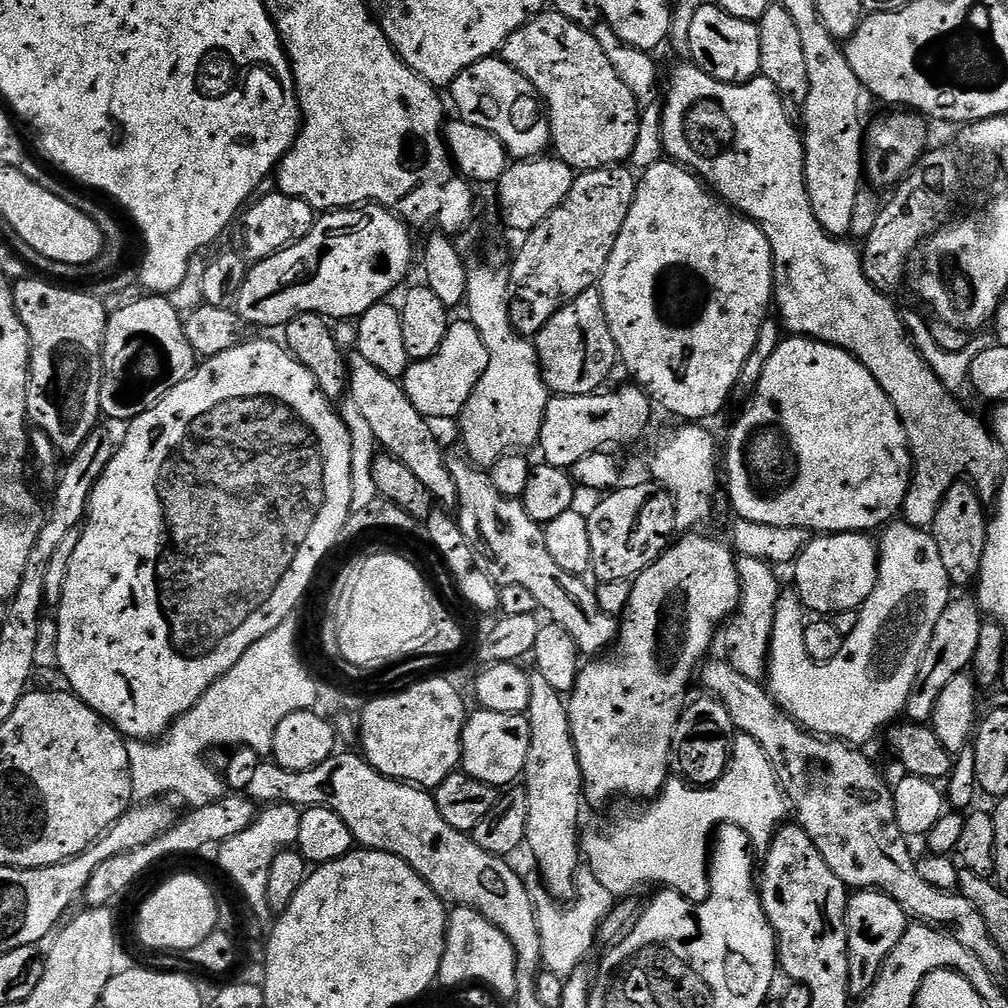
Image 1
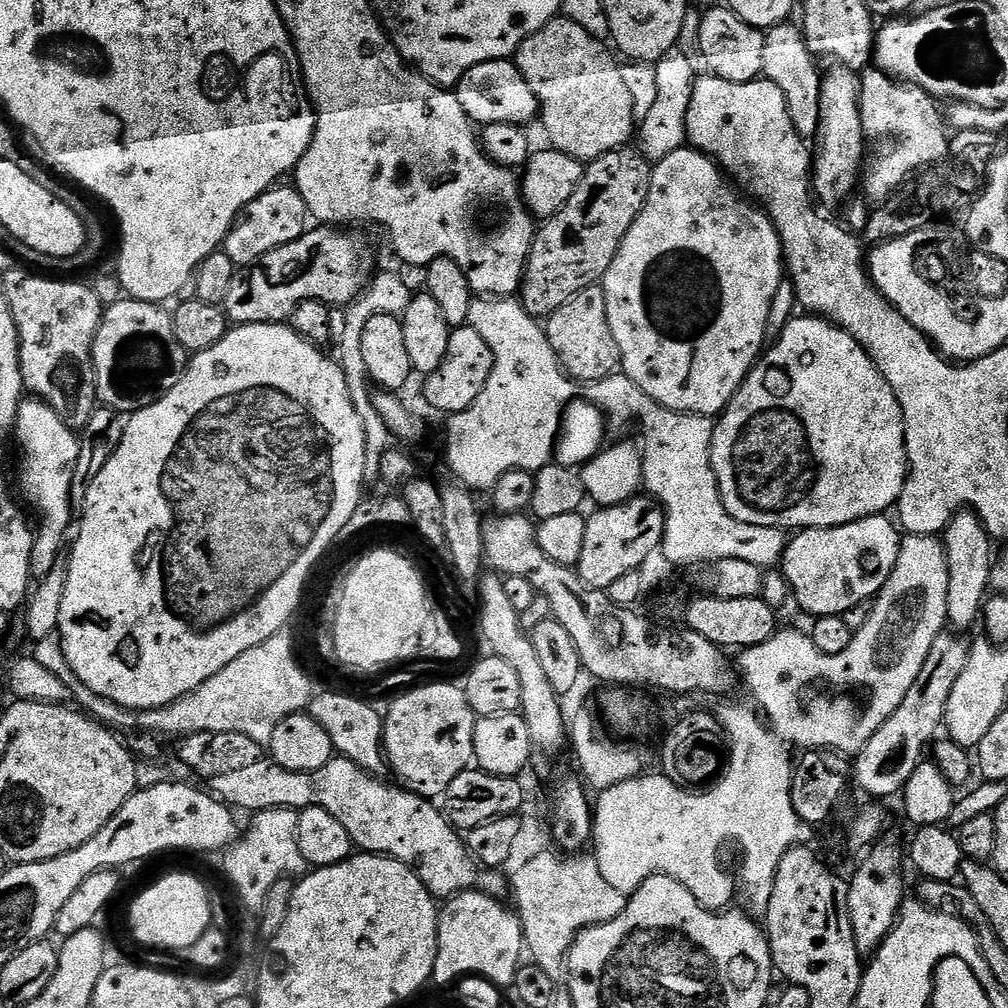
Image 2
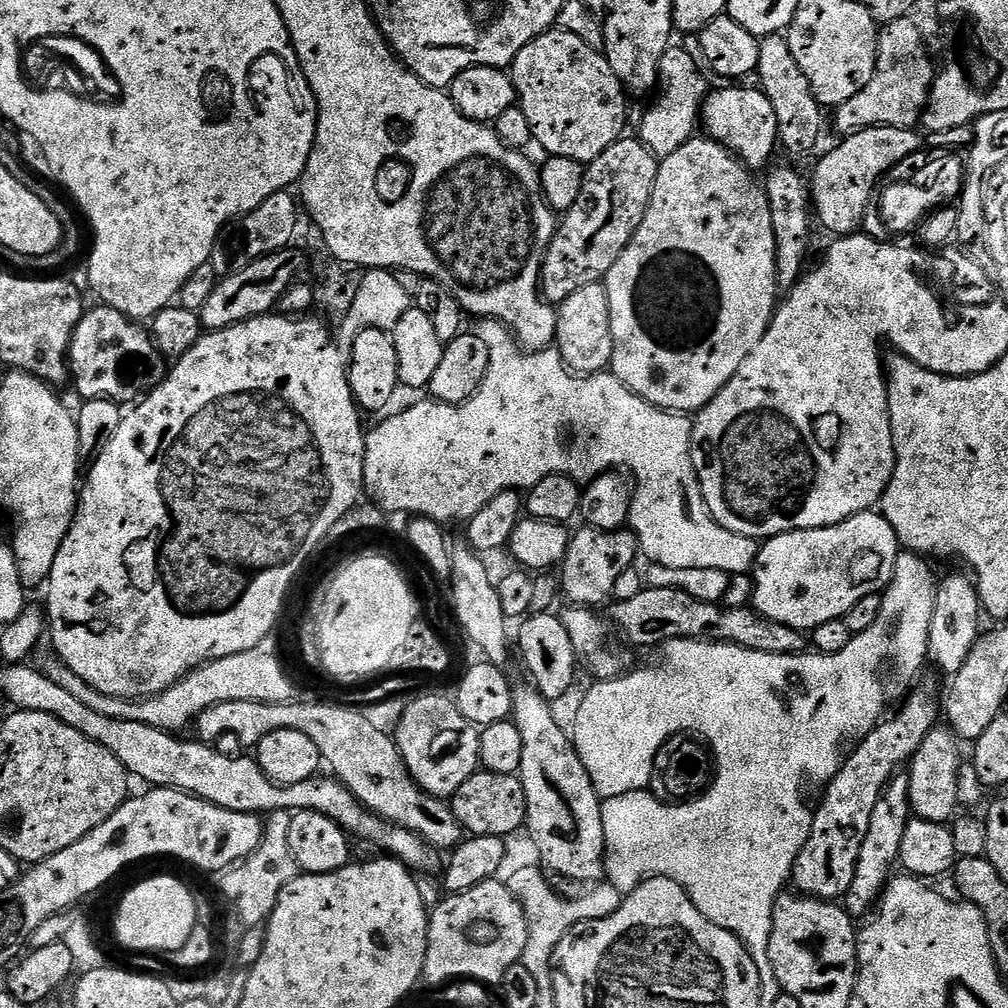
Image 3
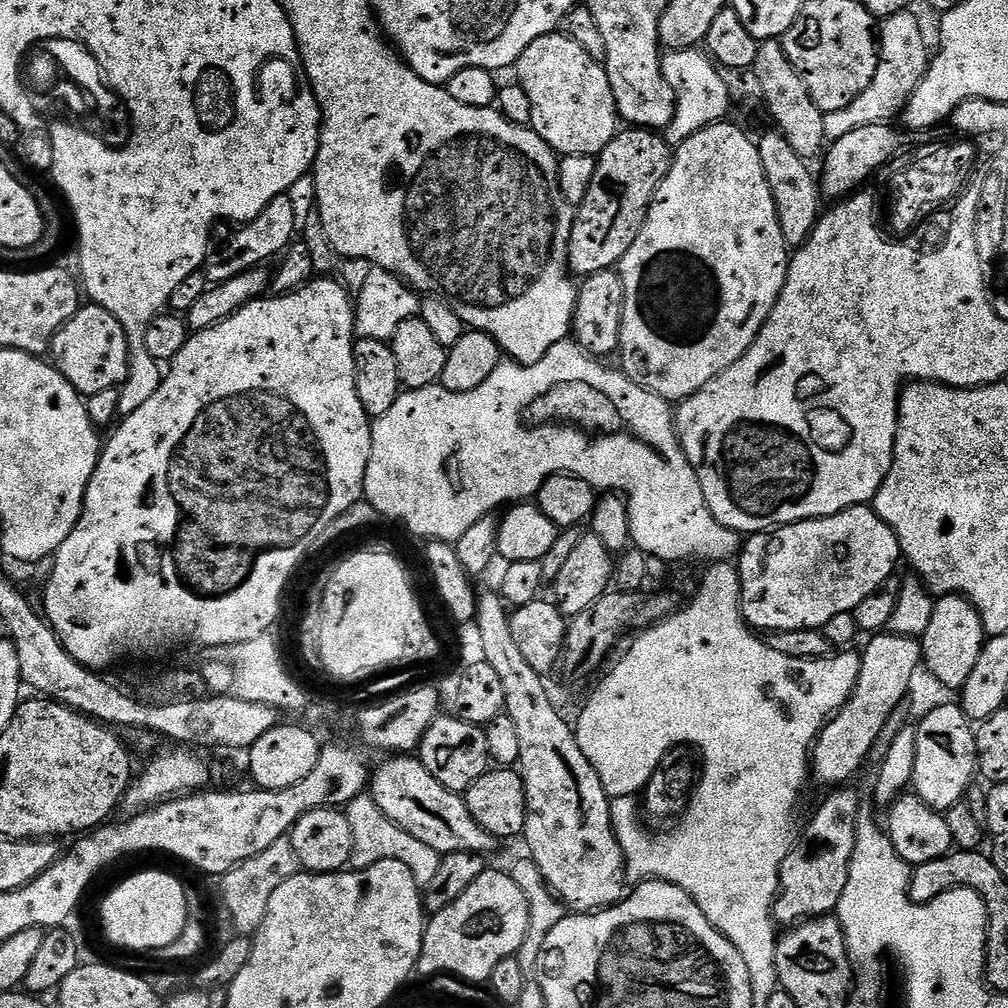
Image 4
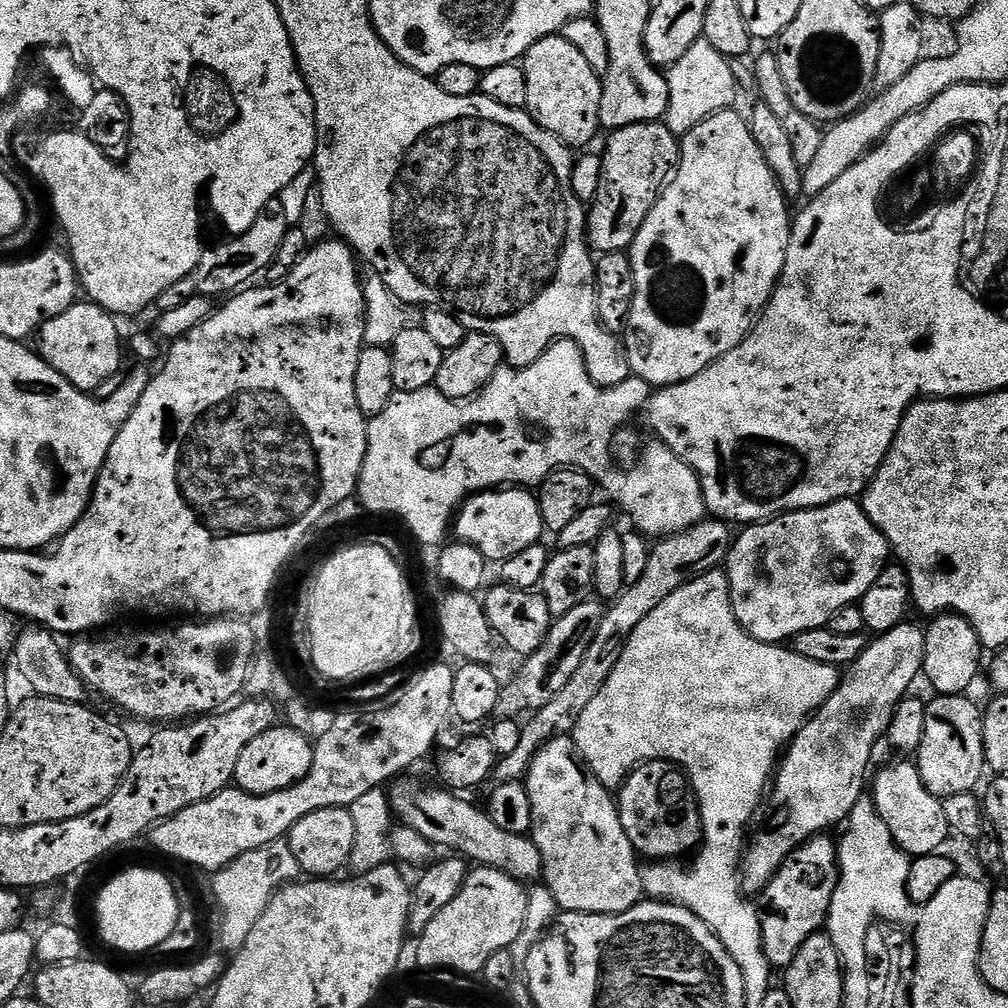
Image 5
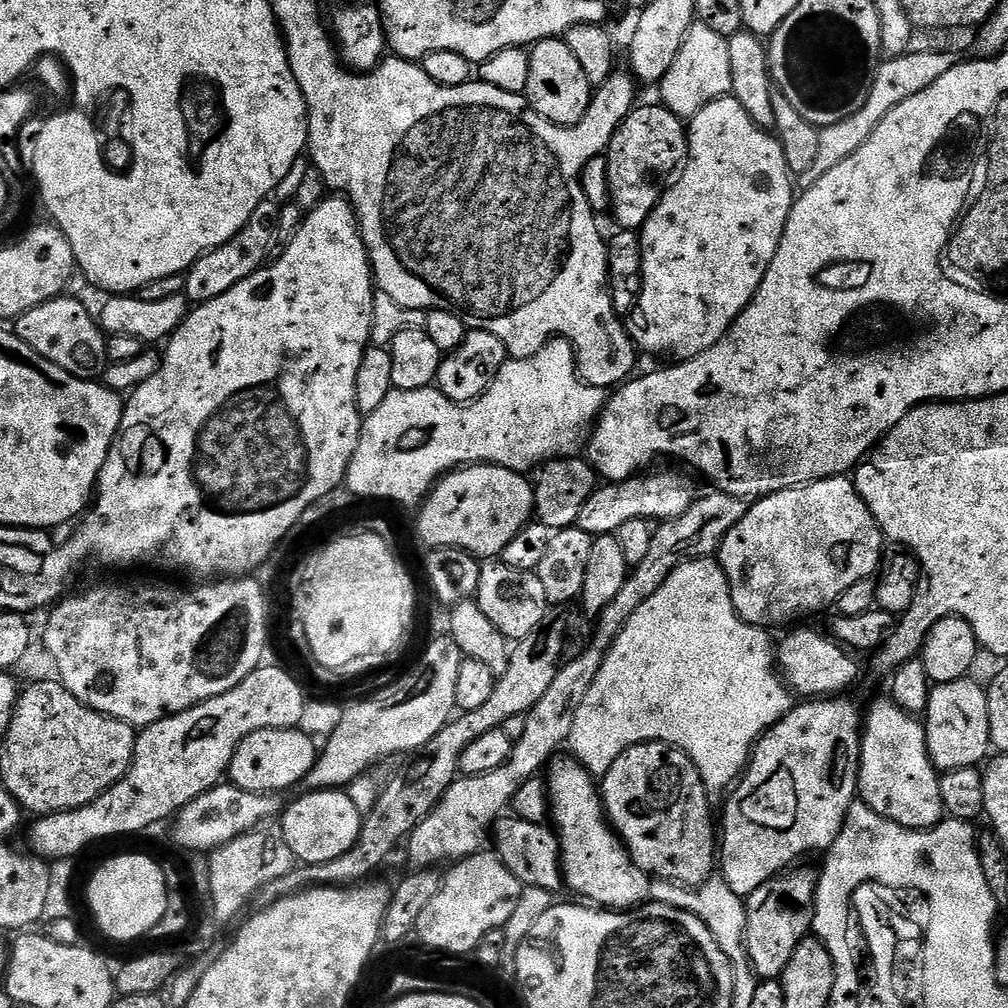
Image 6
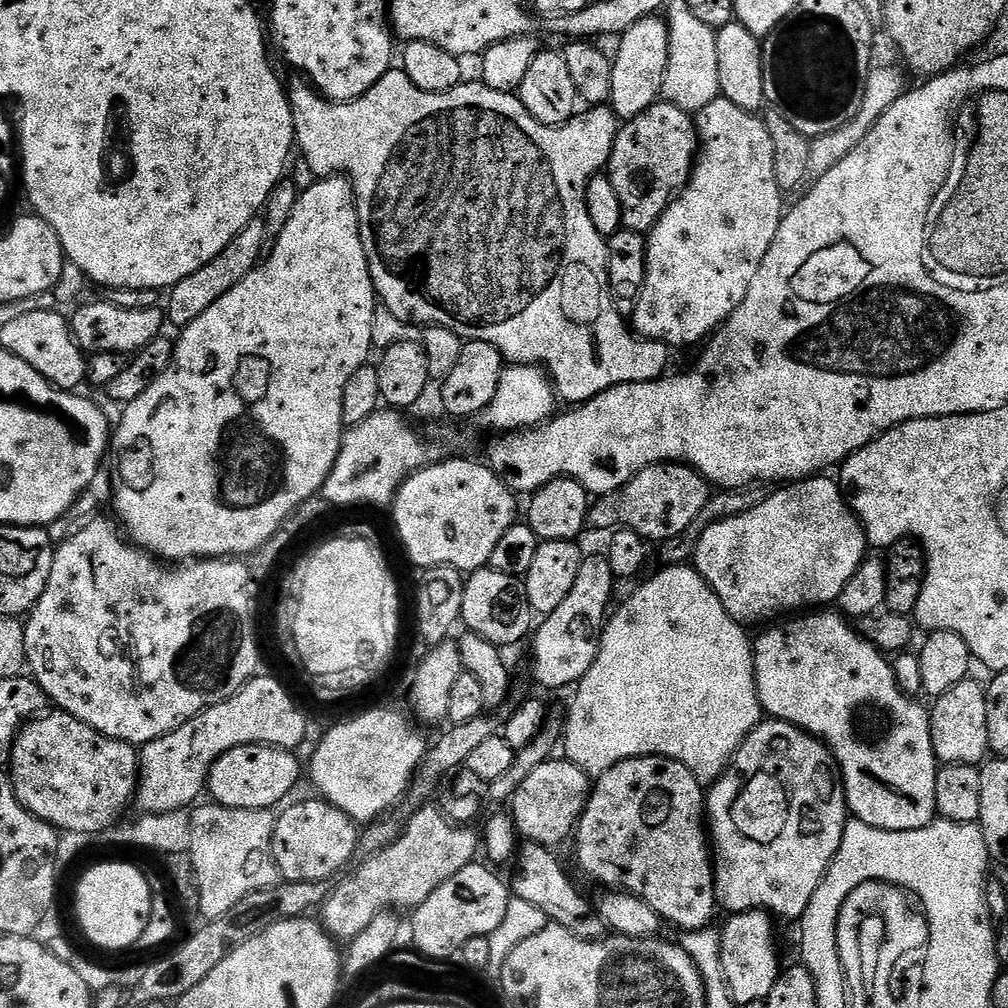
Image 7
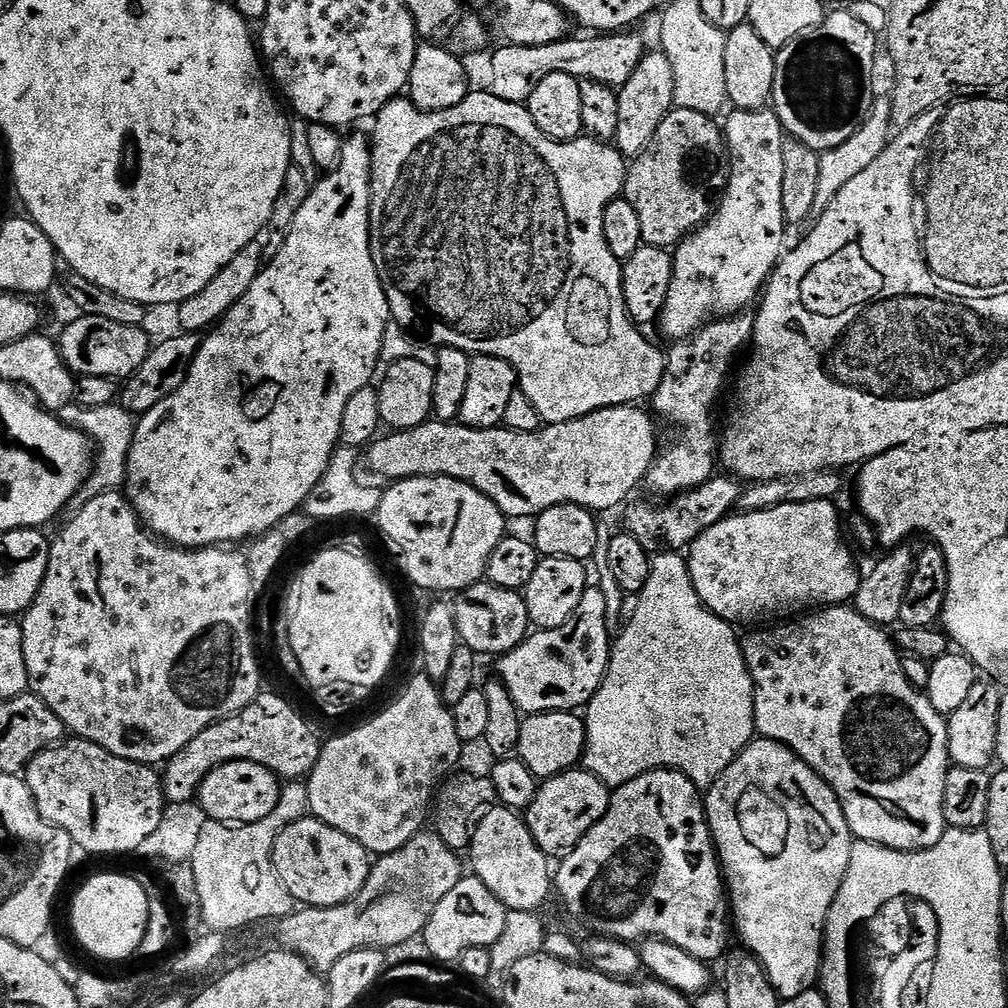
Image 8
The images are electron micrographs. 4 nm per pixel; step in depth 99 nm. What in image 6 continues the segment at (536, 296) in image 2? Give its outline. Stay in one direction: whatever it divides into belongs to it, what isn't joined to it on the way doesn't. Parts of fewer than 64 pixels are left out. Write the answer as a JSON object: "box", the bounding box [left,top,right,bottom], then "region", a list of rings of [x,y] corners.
{"box":[606,104,688,230],"region":[[[656,104],[633,108],[608,144],[606,159],[610,212],[616,215],[619,227],[624,230],[644,227],[648,216],[666,191],[664,179],[668,175],[671,177],[683,165],[688,154],[685,121],[674,115],[669,108]]]}

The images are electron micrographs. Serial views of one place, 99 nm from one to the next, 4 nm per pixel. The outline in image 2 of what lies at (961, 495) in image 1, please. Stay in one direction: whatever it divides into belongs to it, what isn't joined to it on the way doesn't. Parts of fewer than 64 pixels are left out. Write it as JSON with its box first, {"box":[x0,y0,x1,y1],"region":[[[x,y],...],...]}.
{"box":[942,510,994,633],"region":[[[961,510],[952,517],[950,523],[944,527],[942,543],[946,562],[948,563],[948,589],[946,590],[947,623],[952,624],[957,633],[967,633],[967,628],[977,627],[982,616],[982,609],[986,597],[990,592],[994,555],[992,547],[994,541],[982,526],[976,513],[971,510]]]}

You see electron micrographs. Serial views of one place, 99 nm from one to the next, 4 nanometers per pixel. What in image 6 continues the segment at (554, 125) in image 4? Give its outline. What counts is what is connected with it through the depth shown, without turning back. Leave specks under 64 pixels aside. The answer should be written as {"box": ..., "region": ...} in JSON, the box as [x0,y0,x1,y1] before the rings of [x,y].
{"box":[524,39,594,124],"region":[[[567,39],[538,40],[531,45],[528,58],[528,81],[524,87],[528,105],[550,124],[579,124],[594,95],[594,85],[586,78],[586,70],[574,58]]]}

